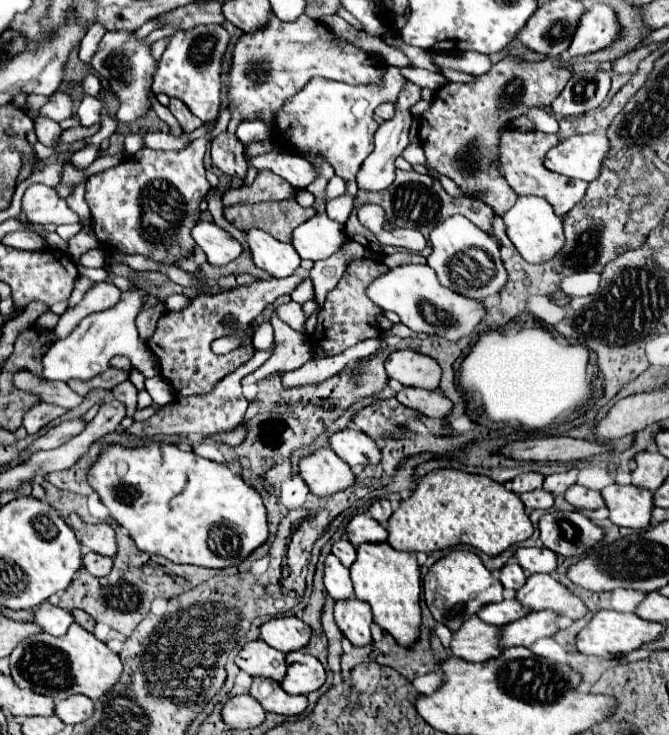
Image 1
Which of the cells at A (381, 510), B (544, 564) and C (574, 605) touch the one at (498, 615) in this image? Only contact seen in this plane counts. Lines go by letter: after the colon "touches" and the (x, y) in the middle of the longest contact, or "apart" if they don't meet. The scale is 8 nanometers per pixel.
A: apart
B: apart
C: touches (523, 605)

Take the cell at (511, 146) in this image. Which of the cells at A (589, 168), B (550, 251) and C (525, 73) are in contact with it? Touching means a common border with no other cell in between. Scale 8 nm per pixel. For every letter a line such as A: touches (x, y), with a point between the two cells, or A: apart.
A: touches (559, 172)
B: touches (546, 200)
C: touches (499, 163)

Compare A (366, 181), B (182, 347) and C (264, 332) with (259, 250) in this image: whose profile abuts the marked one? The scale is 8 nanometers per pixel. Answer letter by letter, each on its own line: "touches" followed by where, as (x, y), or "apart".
A: apart
B: touches (286, 276)
C: apart

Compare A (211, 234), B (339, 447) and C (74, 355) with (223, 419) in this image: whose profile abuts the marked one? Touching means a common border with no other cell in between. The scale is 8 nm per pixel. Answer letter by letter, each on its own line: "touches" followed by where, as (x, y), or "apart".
A: apart
B: apart
C: apart

